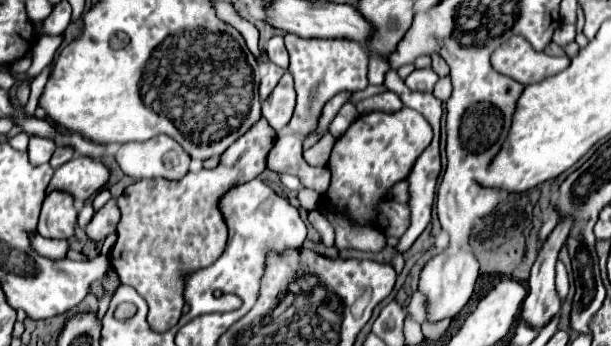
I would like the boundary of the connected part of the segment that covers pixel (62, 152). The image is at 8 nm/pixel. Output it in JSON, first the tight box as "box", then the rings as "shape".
{"box":[49,146,74,169],"shape":[[[58,146],[49,161],[53,169],[57,169],[62,164],[66,164],[74,156],[74,148],[70,146]]]}

